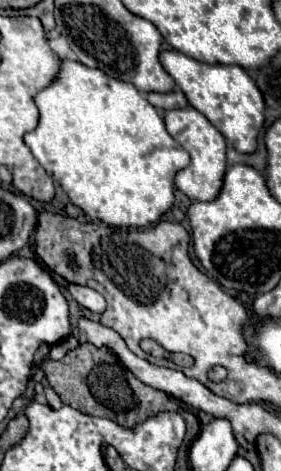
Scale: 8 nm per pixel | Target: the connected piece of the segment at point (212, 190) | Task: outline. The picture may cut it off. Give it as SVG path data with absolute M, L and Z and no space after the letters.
M181 108L181 110L169 110L165 112L165 124L169 134L191 154L191 164L177 172L175 186L187 194L191 200L209 202L215 200L223 188L223 176L227 170L227 144L225 136L195 108Z

